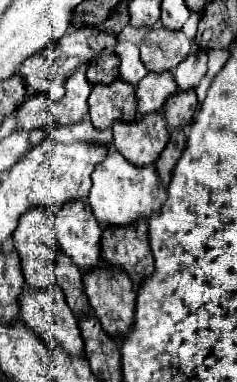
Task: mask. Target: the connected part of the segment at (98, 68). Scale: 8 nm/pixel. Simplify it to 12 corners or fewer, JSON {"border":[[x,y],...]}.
{"border":[[96,57],[86,77],[92,85],[110,85],[118,79],[118,57]]}

